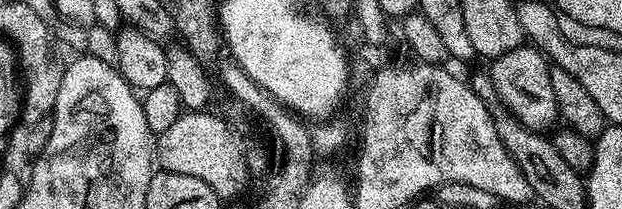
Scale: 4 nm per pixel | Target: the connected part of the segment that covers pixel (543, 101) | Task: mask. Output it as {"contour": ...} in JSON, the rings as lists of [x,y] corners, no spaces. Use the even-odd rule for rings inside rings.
{"contour":[[[522,45],[511,49],[511,53],[503,53],[503,57],[492,60],[490,67],[493,67],[489,71],[493,91],[516,122],[538,133],[548,132],[554,126],[552,123],[558,122],[555,89],[551,89],[551,63],[536,46]]]}

